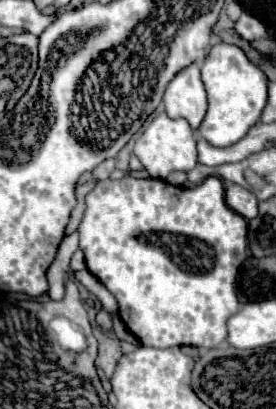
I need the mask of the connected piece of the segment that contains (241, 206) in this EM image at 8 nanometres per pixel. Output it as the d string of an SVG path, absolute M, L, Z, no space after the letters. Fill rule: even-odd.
M228 185L226 187L226 203L240 213L244 219L258 217L258 199L248 189L242 189L240 185Z

